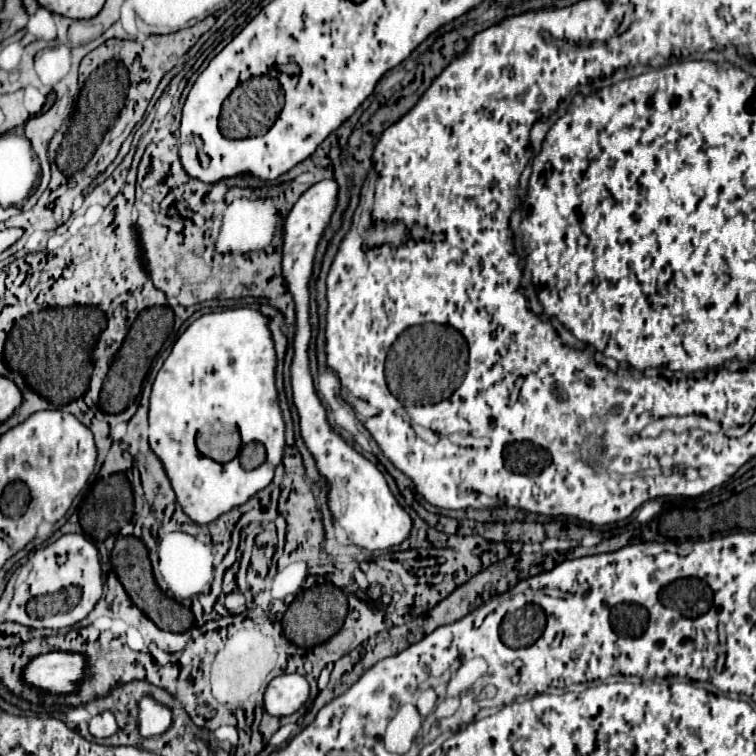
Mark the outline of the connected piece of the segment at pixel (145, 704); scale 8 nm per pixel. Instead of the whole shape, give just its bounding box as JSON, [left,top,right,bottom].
[139,697,171,737]

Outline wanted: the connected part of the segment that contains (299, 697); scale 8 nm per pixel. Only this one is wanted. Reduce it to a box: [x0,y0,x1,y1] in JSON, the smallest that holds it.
[265,675,309,715]

